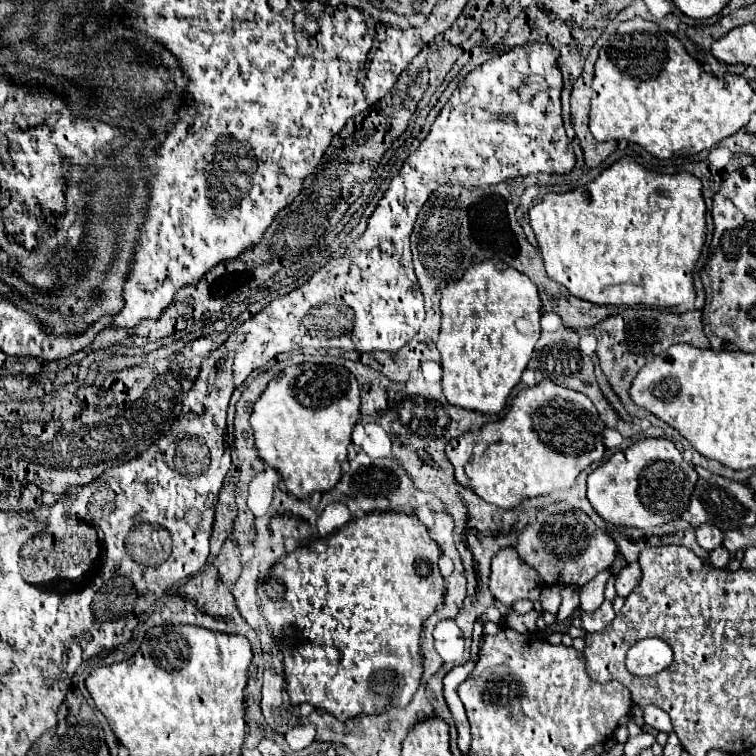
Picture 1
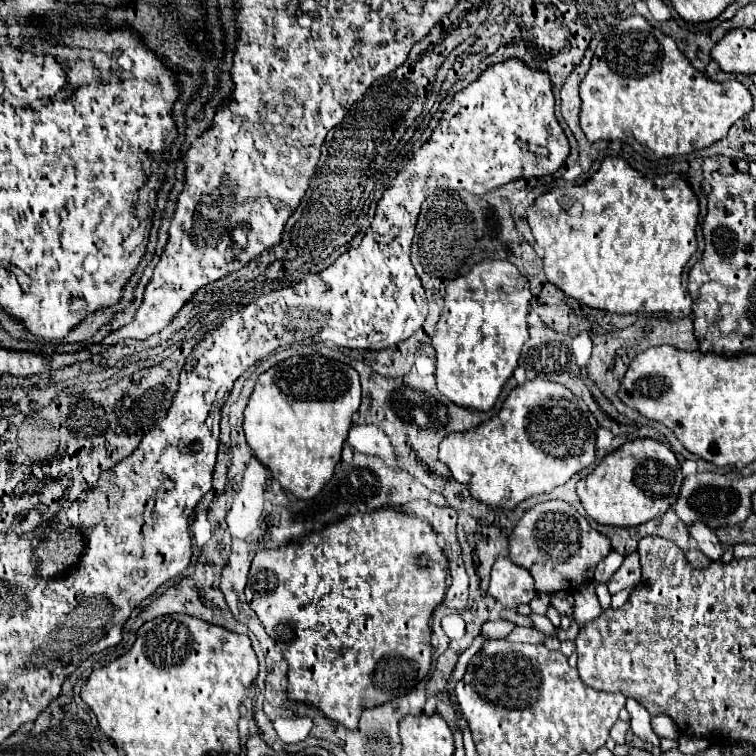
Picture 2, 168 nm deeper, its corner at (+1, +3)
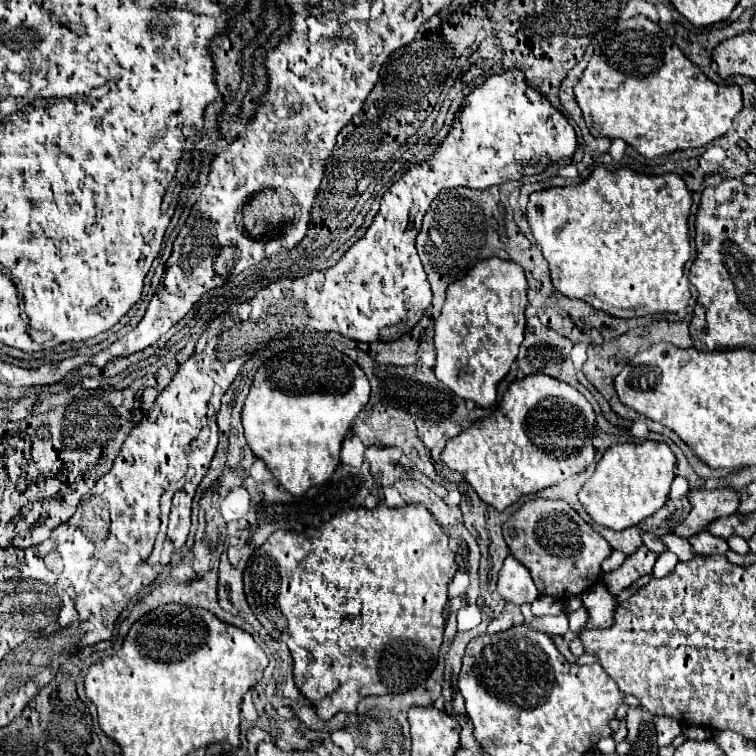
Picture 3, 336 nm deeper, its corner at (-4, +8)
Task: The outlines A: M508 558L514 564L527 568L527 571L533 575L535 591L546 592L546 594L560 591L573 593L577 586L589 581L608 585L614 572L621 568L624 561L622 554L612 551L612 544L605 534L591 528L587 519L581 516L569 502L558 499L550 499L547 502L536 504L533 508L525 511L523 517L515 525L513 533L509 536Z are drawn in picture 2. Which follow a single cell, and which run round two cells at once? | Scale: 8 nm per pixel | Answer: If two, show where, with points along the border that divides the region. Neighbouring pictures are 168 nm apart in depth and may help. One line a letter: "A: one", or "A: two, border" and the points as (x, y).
A: two, border (611, 550), (595, 566), (594, 580)

